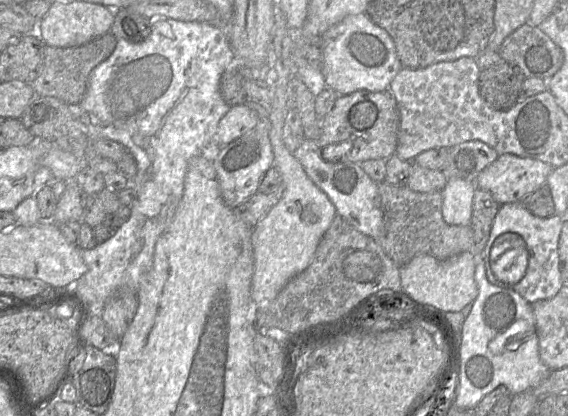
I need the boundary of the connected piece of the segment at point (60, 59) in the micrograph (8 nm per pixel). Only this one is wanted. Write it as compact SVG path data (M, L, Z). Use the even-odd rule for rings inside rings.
M108 32L76 47L53 47L46 45L40 70L31 82L35 96L56 97L67 104L78 104L86 94L92 70L114 51L116 39Z

